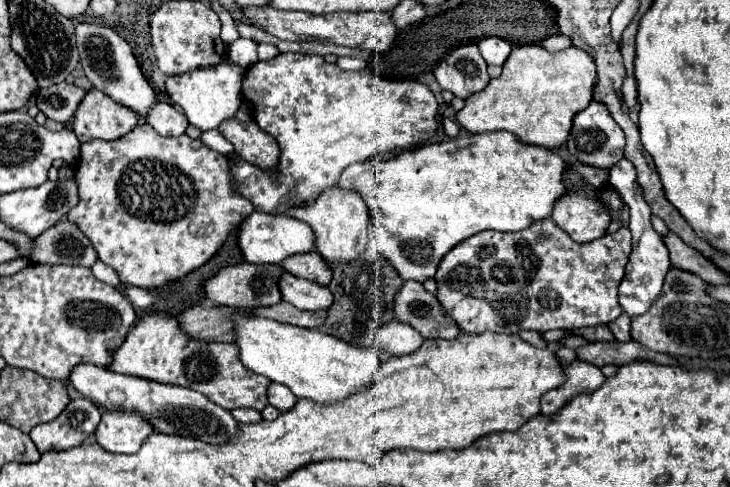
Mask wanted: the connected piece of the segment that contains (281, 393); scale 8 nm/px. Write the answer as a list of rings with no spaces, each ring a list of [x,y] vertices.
[[[269,384],[267,396],[269,396],[269,404],[275,406],[277,410],[281,410],[281,412],[289,410],[297,402],[295,394],[291,390],[283,388],[283,384]]]

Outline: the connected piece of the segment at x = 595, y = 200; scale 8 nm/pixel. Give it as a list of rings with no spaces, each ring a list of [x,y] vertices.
[[[571,166],[565,168],[563,172],[563,182],[567,184],[567,192],[555,202],[555,208],[553,208],[553,214],[551,218],[555,220],[555,224],[563,230],[567,230],[573,240],[577,242],[591,242],[599,236],[603,236],[611,224],[611,214],[609,210],[605,208],[605,204],[599,200],[599,192],[595,192],[597,188],[591,186],[577,170],[573,170]]]

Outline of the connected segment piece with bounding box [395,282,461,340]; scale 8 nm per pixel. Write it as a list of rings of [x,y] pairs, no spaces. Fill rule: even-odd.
[[[415,282],[405,284],[395,296],[395,316],[399,322],[419,330],[423,338],[455,340],[461,334],[455,320],[447,316],[437,298]]]

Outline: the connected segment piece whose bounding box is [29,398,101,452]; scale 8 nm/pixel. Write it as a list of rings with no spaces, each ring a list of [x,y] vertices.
[[[77,398],[71,400],[69,406],[55,420],[35,426],[29,436],[39,452],[69,450],[89,438],[99,426],[99,420],[99,408],[87,398]]]

